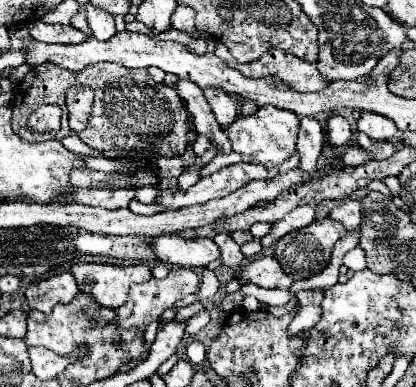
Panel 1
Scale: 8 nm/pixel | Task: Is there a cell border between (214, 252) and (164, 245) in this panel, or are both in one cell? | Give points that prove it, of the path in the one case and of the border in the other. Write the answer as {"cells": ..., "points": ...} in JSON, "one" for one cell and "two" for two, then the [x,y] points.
{"cells":"one","points":[[190,256]]}

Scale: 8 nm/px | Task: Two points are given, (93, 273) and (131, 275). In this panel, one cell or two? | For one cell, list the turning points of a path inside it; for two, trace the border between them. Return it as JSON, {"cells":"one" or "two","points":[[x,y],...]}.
{"cells":"one","points":[[112,274]]}

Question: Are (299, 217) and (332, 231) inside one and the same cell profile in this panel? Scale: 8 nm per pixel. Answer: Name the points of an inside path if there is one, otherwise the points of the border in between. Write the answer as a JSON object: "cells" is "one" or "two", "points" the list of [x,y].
{"cells":"two","points":[[273,248],[274,243],[279,238],[283,238],[289,232],[309,226],[310,223],[315,221]]}

